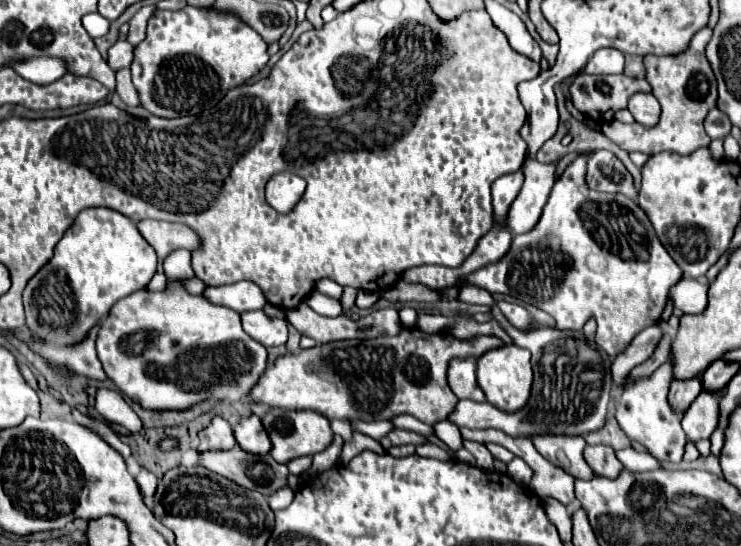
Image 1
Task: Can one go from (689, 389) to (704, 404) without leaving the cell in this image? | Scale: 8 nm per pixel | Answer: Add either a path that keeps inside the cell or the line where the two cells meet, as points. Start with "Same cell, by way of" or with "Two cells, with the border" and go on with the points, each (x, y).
Two cells, with the border (681, 415), (686, 412), (690, 404), (698, 397), (698, 394), (703, 391)

